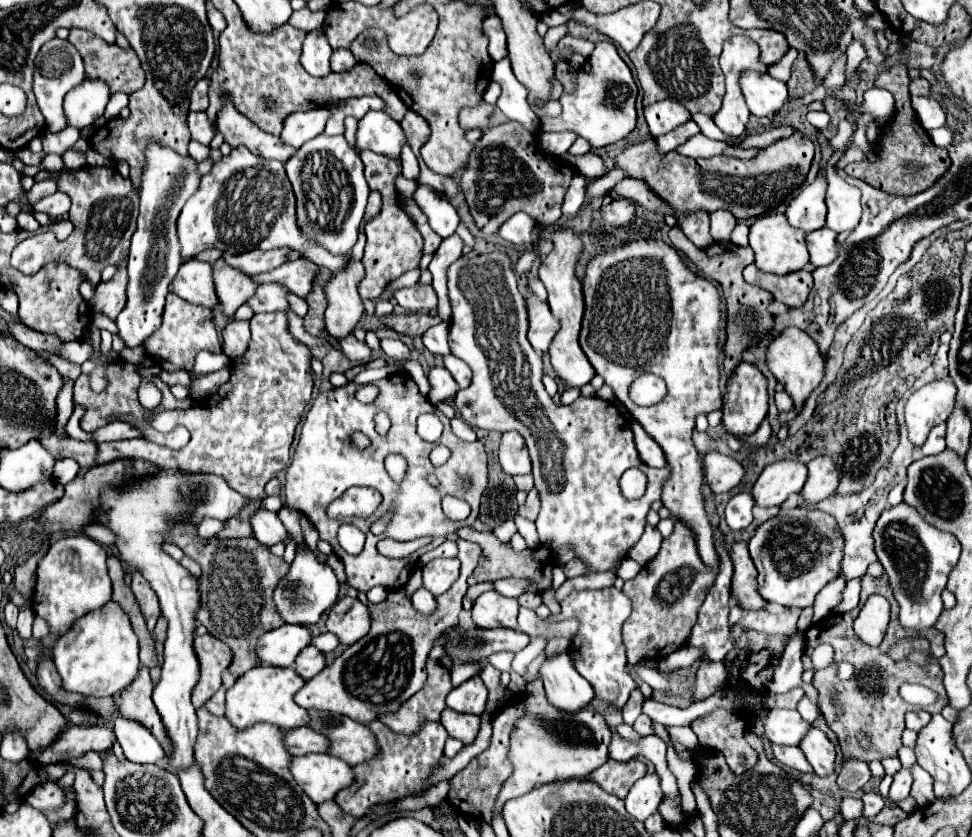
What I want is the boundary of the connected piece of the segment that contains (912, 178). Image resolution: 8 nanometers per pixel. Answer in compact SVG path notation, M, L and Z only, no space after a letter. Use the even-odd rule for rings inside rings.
M875 80L875 86L889 90L895 98L895 108L897 108L889 126L885 130L881 130L881 138L879 138L881 162L875 162L875 164L873 162L853 162L853 164L845 166L845 172L853 178L859 178L859 180L887 192L887 194L895 194L895 196L919 194L919 192L931 188L931 184L935 184L943 176L943 172L947 172L947 168L951 166L949 152L943 148L937 148L931 142L929 134L917 122L915 112L911 108L911 100L909 100L909 90L907 90L909 80ZM905 106L907 106L907 112L905 112ZM907 162L917 162L917 164L923 164L925 168L915 174L907 174L903 170L903 166Z

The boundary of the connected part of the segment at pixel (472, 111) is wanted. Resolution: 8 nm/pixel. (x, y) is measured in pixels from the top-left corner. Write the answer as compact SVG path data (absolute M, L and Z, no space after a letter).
M481 102L479 106L473 108L463 108L459 114L459 124L463 130L473 130L473 128L485 128L489 122L489 116L493 112L493 106L487 102Z

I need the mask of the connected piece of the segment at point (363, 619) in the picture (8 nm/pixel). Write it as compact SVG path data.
M341 598L329 612L327 618L327 630L333 632L341 644L349 646L361 640L369 632L371 614L365 604L361 604L357 598Z

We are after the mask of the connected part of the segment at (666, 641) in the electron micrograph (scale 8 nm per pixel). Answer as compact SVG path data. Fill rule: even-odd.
M675 520L675 530L663 540L659 554L623 586L623 592L633 600L633 612L623 624L623 644L631 666L639 660L659 662L687 644L687 636L695 626L697 612L713 580L715 574L703 564L695 548L695 534L681 520Z

